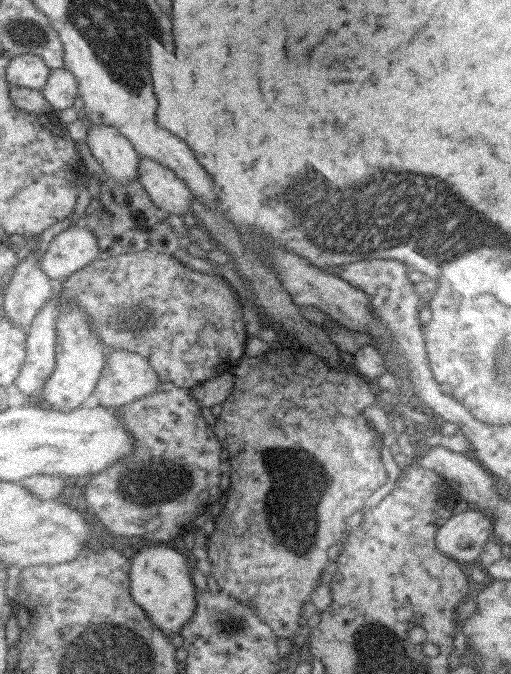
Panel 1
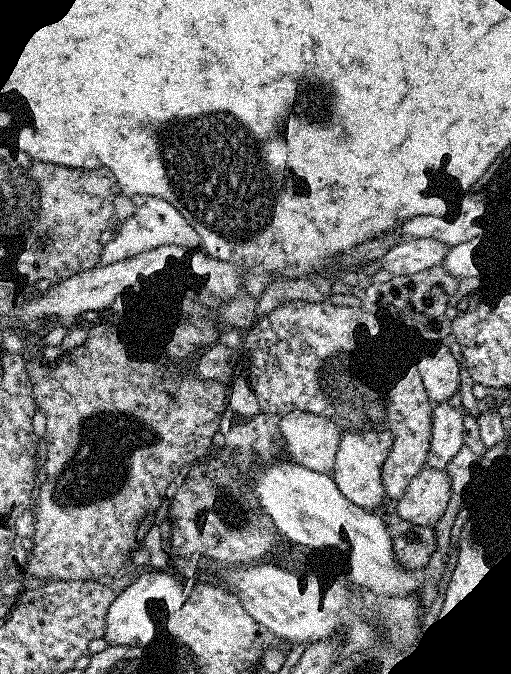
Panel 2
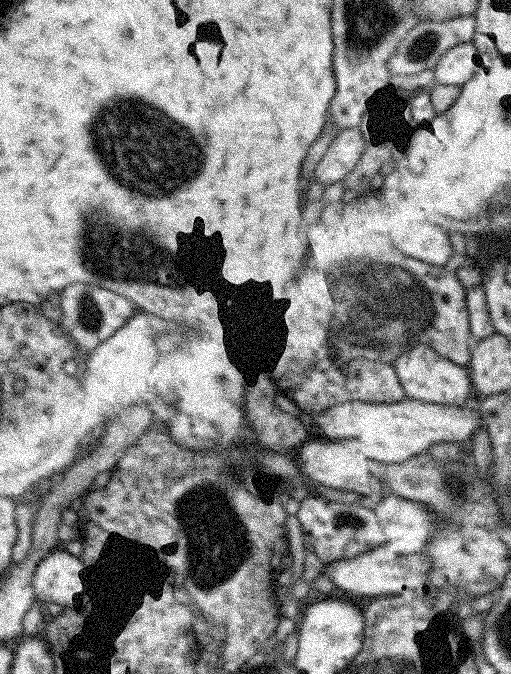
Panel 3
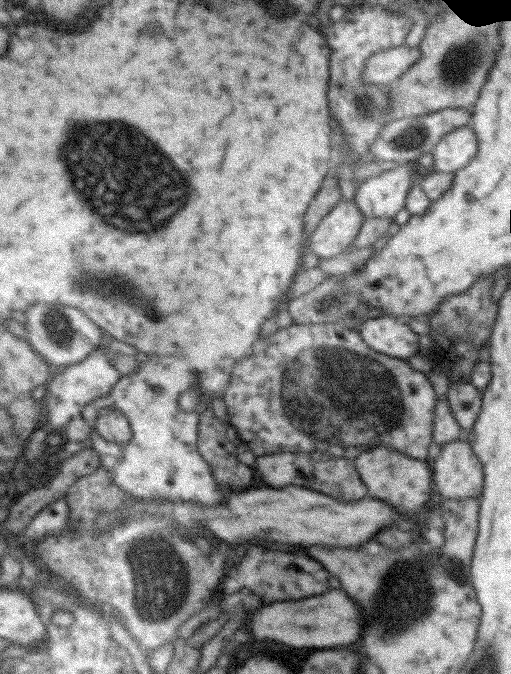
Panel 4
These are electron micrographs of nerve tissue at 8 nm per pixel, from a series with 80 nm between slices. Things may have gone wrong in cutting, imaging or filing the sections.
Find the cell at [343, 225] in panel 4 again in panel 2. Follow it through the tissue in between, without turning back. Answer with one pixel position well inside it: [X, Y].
[408, 258]

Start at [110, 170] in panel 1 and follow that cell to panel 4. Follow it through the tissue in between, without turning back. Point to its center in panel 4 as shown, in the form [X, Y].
[383, 196]

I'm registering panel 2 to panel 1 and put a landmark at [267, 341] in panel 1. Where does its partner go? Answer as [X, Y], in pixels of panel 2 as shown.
[220, 348]

